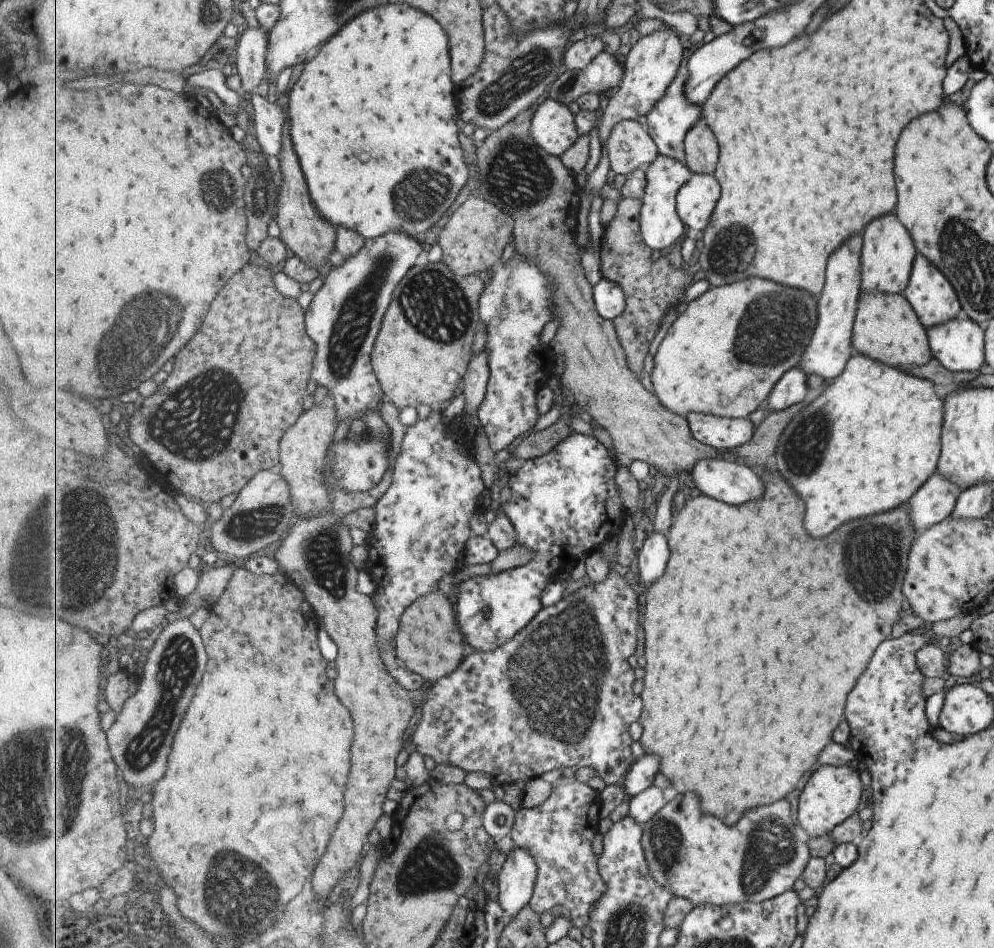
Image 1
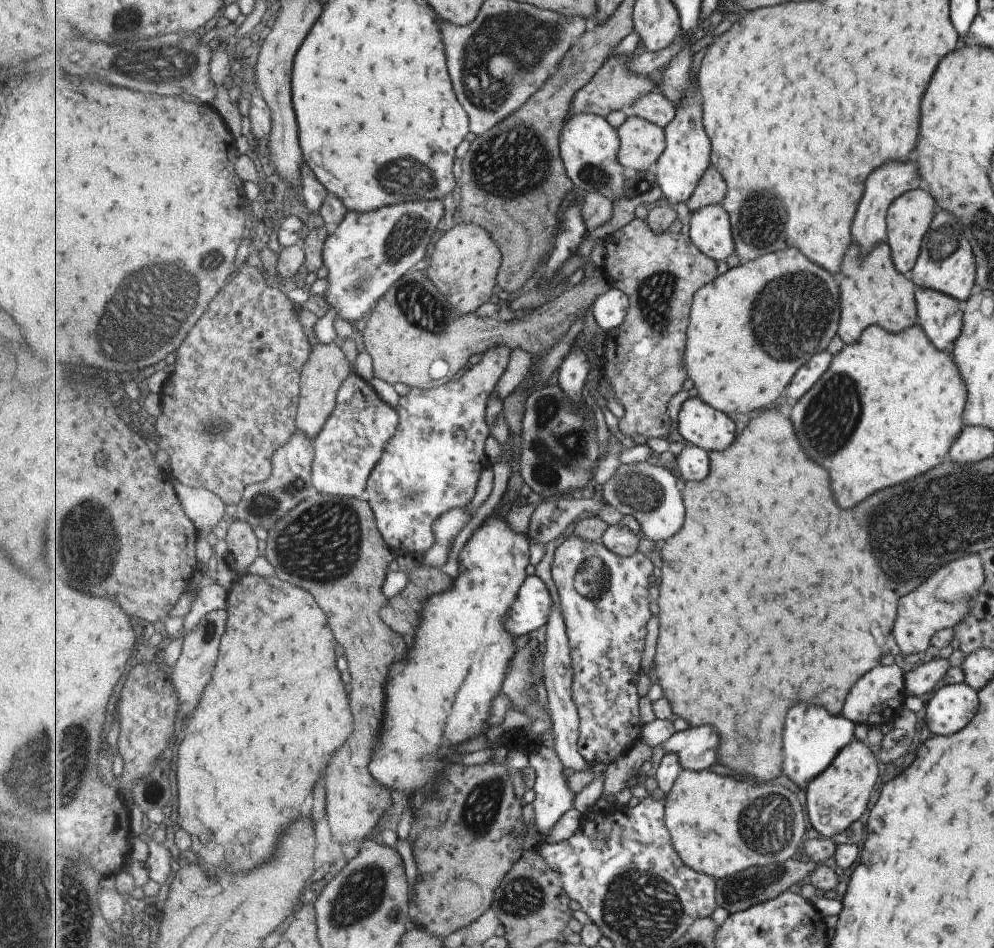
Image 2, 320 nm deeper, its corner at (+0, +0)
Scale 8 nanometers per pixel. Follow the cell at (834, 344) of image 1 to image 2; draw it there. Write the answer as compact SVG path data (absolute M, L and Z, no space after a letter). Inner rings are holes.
M885 162L885 166L877 168L877 174L865 182L865 198L861 198L861 206L857 206L857 218L853 218L853 244L857 246L861 258L872 253L877 244L886 242L886 211L895 198L921 187L917 182L917 166L915 162Z

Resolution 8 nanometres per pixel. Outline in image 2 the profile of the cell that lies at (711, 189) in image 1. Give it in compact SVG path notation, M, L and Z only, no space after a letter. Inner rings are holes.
M723 204L703 206L691 212L688 222L693 243L709 258L725 261L736 253L732 218Z

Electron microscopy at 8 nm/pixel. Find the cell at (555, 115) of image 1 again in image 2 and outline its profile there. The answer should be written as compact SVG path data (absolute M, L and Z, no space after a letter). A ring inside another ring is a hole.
M569 114L560 133L560 154L569 178L577 184L579 192L599 192L615 202L625 194L627 180L632 174L617 160L621 140L617 128L597 114Z

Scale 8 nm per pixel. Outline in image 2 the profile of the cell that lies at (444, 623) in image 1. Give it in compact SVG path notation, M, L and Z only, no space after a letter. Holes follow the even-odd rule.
M431 566L415 567L409 578L403 593L389 599L389 604L382 610L384 622L395 634L403 636L415 636L421 622L421 606L425 606L429 598L455 586L455 580L449 574Z

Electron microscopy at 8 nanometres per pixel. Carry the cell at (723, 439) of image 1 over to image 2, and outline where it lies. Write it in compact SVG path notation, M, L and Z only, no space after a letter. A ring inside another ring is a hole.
M688 398L678 414L678 432L684 442L707 452L725 451L732 446L741 426L703 399Z

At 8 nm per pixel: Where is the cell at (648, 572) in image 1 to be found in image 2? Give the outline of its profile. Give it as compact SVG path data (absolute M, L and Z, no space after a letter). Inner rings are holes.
M647 460L636 464L620 464L614 475L602 486L601 497L621 515L633 517L640 526L642 536L665 544L665 540L675 536L685 522L684 494L679 490L675 474Z

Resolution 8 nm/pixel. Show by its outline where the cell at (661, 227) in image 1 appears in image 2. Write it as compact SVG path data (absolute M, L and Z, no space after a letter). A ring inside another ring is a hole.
M704 46L693 55L695 82L691 84L691 90L681 100L683 104L681 104L681 110L676 111L675 120L664 128L668 146L653 168L663 192L662 202L671 204L673 208L676 208L679 203L687 205L687 202L692 201L692 196L696 193L701 178L704 178L712 166L712 140L705 130L704 102L699 92L699 70L707 47Z

